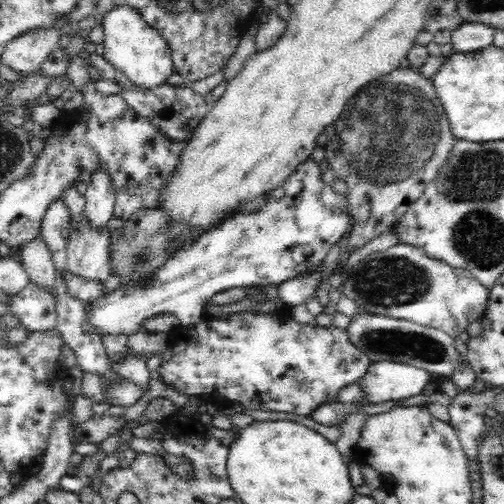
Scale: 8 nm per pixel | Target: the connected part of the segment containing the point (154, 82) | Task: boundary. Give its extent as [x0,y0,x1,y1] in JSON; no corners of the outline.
[101,3,174,89]

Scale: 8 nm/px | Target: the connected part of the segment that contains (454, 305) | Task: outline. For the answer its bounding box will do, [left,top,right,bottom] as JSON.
[340,242,488,338]

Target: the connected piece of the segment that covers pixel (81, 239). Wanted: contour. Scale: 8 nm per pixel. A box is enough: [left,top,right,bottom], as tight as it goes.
[66,215,111,282]

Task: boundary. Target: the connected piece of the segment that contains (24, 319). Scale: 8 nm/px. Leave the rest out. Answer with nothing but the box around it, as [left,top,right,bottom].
[8,282,57,333]

